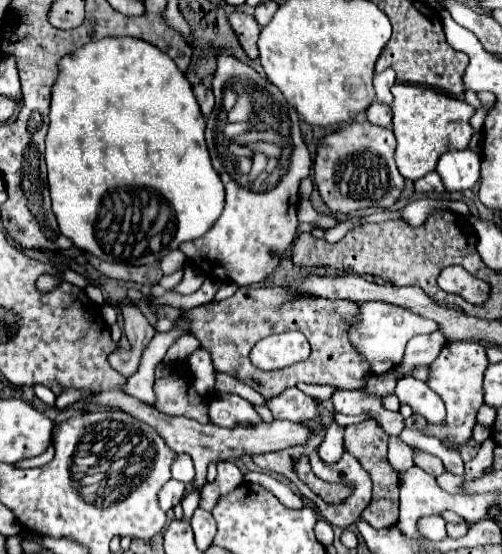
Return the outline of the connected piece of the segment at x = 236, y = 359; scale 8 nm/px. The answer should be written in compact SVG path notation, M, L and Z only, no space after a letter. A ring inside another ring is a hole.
M240 287L232 297L194 307L184 315L192 319L192 333L198 337L200 345L212 353L216 371L228 373L240 383L250 385L264 395L264 399L274 399L284 389L294 387L300 381L332 385L338 389L360 389L372 375L370 363L360 355L348 337L348 329L354 325L352 321L360 315L358 305L352 301L296 295L288 287ZM282 331L302 331L312 347L310 357L304 363L286 367L284 371L256 369L248 359L254 343Z

